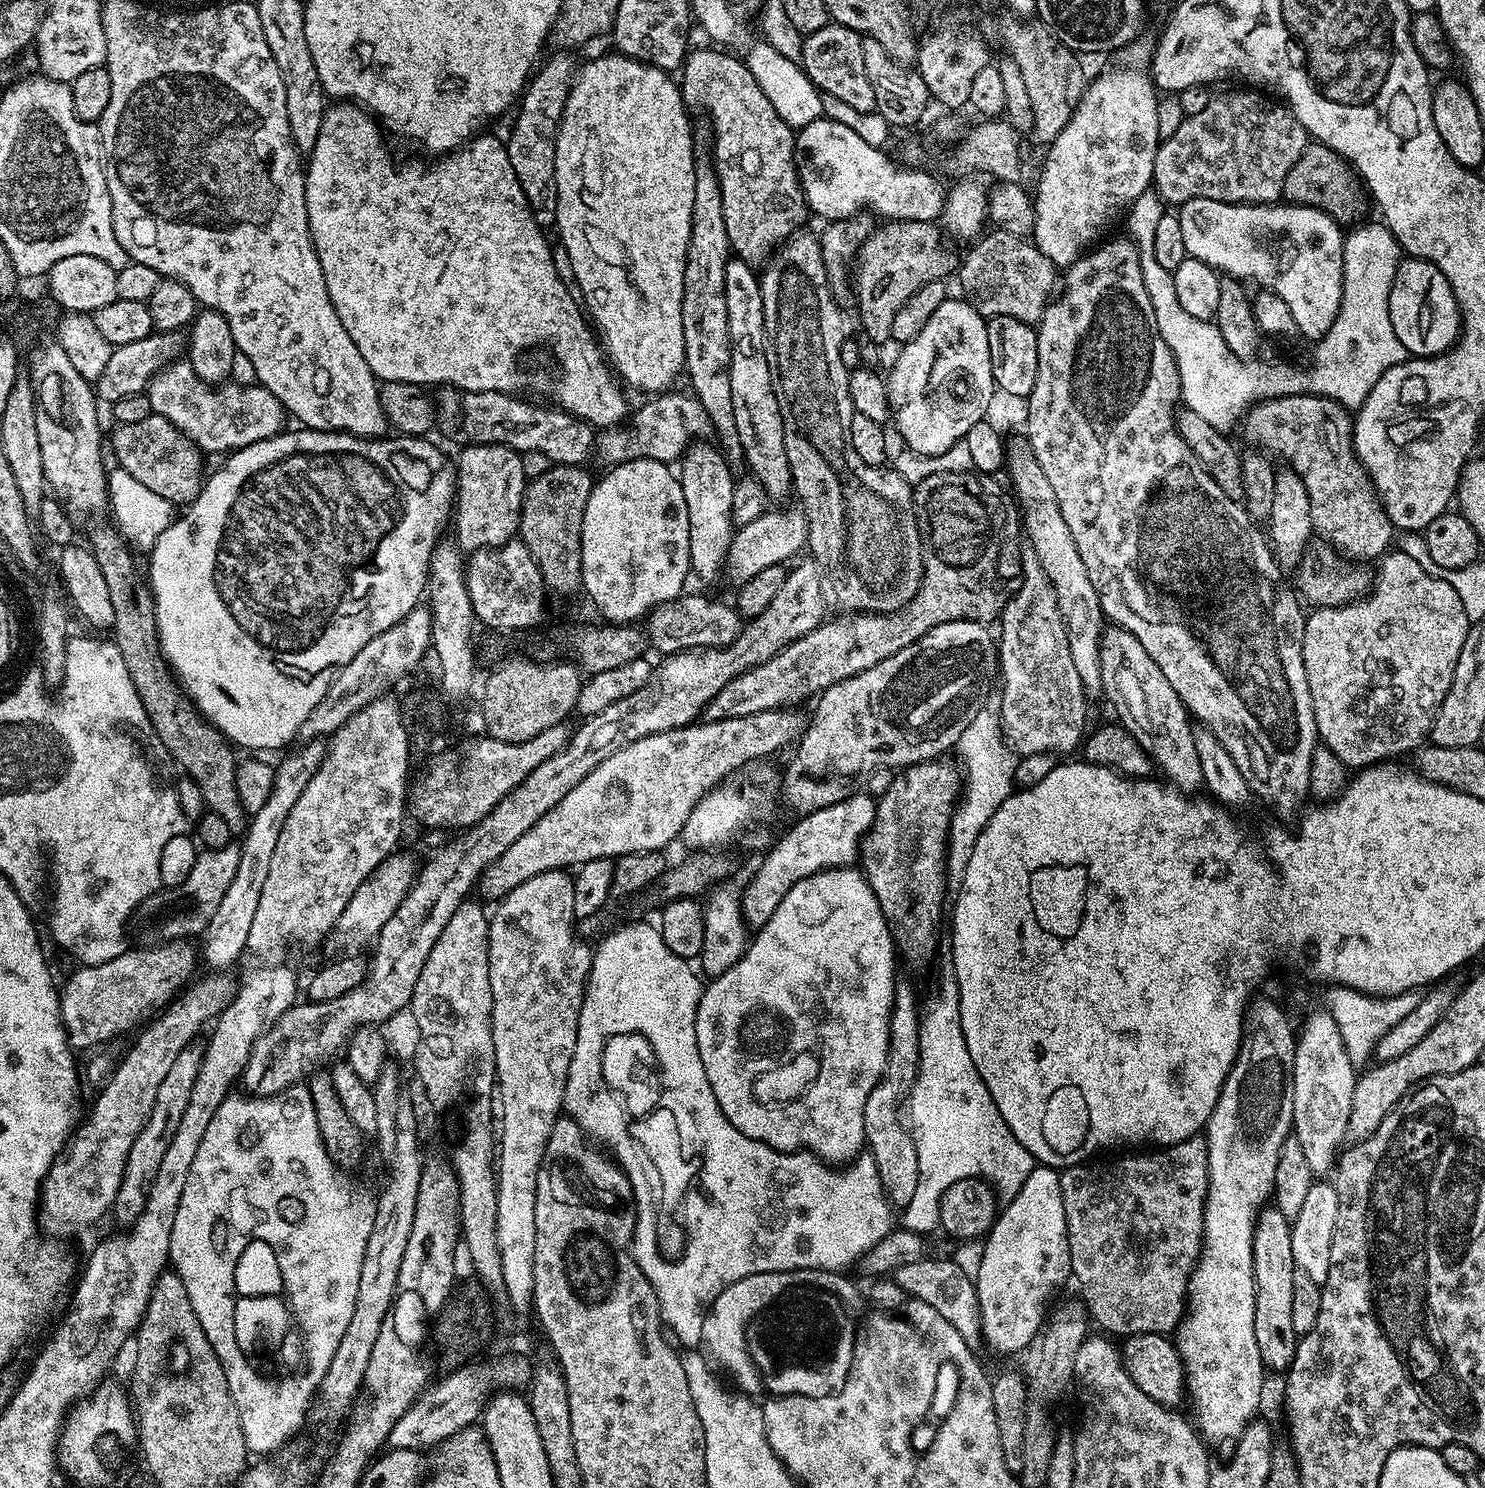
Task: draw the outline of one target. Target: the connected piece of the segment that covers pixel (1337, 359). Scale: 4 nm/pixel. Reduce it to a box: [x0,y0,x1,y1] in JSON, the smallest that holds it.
[1127,190,1409,433]

